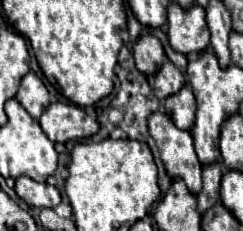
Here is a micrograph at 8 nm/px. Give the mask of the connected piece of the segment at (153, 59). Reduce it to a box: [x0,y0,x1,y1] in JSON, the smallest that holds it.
[133,34,165,76]

